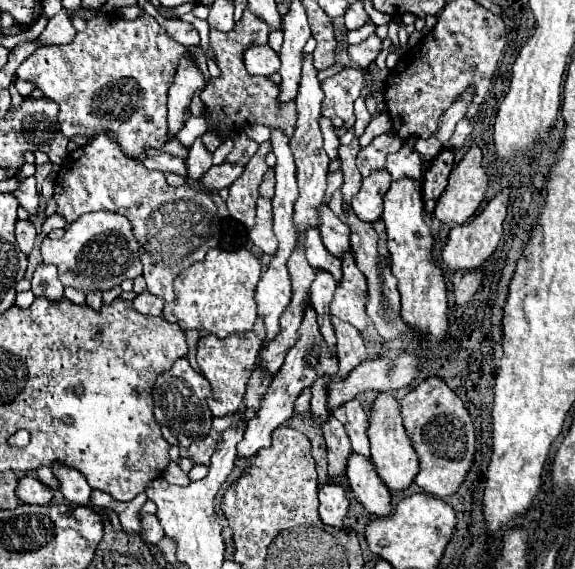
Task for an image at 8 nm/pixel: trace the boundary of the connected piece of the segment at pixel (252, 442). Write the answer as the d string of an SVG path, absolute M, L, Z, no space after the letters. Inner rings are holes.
M308 302L306 310L304 310L304 316L302 316L300 330L298 330L298 342L286 352L282 368L278 370L278 374L274 374L274 380L270 382L270 390L266 390L266 398L262 398L260 410L248 422L244 438L238 444L238 458L240 460L252 458L260 448L270 446L270 434L292 416L294 402L296 402L298 394L304 388L312 386L320 378L320 374L332 374L332 378L334 378L338 374L338 358L336 358L336 352L330 350L330 346L326 346L326 340L320 338L316 314L314 314L314 310Z

